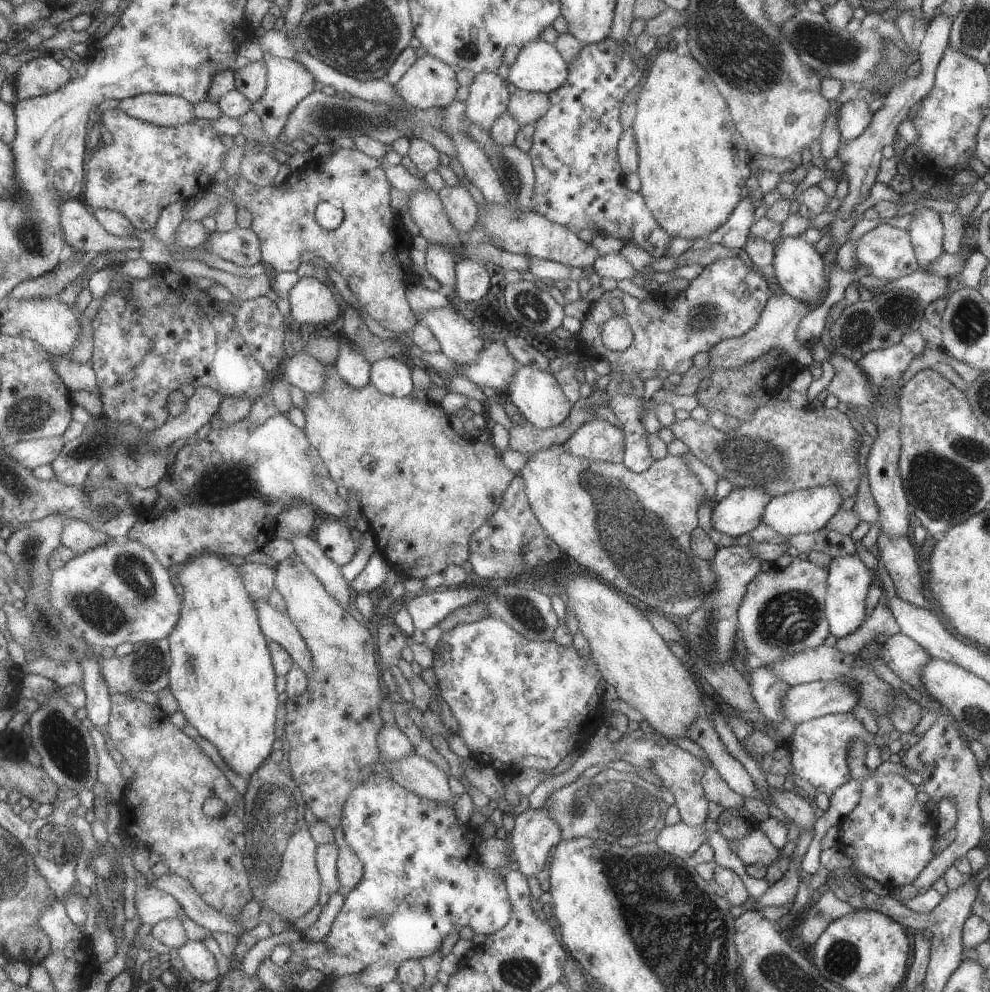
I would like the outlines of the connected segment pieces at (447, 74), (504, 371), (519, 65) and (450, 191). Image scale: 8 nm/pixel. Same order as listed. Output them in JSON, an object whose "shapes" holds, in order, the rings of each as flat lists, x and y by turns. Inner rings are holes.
{"shapes":[[[425,55,409,69,409,72,395,85,398,94,404,98,411,107,426,109,429,107,448,108,456,102,457,90,460,85,457,82,457,72,444,60,433,55]],[[495,342,479,354,477,362,473,362,473,364,459,364,459,362,455,362,455,364,459,366,461,375,475,383,479,388,487,386,496,389,498,392,505,392,505,390,508,392,511,389,511,384,513,384,513,376,517,372,517,362,515,356,511,355,505,342]],[[535,40,521,48,508,82,523,91,551,94,565,85,569,74,570,64,557,46]],[[465,185,444,186,439,192,449,219,459,234,467,237,479,223,479,206]]]}

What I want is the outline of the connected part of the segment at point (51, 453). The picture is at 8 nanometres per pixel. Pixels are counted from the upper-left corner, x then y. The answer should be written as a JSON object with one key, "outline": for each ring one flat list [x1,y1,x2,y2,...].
{"outline":[[64,436,33,439,5,446,5,452,9,452,9,456,13,456,19,464,23,464,23,466,33,470,41,465,52,465,61,455,66,444]]}

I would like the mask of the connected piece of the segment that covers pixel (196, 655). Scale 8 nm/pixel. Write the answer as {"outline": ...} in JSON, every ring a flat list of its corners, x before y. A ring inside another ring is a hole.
{"outline":[[203,552,189,564,174,571,178,588,184,596,181,620,169,637,173,667,170,691,175,696,189,724,219,751,224,762,241,776,251,776,262,768,273,752,277,740,279,692,275,688,275,666,271,660,268,638,261,628,259,610,245,588,243,576,224,554]]}

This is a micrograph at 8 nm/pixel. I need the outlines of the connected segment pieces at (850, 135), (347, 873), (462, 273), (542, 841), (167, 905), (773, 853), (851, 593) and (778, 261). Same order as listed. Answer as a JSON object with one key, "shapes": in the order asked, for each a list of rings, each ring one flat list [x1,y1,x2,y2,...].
{"shapes":[[[852,99,842,103,839,110,837,127,843,140,853,140,869,126,873,112,869,109,868,102]],[[342,826,333,829,333,834,335,834,334,843,339,846,339,880,342,886,353,890,363,881,365,864,359,858,359,854,353,848,349,848]],[[469,259,458,262,456,267,456,294,466,302,482,300,492,290,492,275,486,265]],[[529,808,518,815,511,833,511,848,516,855,516,870,525,876,539,876,551,865,556,847,563,839,561,826,549,810]],[[147,885,134,894,134,906,143,924,155,927,159,922,171,918,180,918,182,905,175,896]],[[758,827,752,828,751,832,739,840,727,840,727,846,745,866,763,864,768,867,779,855,779,849,769,842]],[[847,554,831,559,827,566,827,590,825,590,824,612,828,623,828,632,837,639,853,634,865,621,865,598,870,586,872,573,856,554]],[[803,236,784,237,773,248,773,264,777,284,788,298,801,300,805,304,819,306,828,292,828,282,823,278,823,258,817,254,813,244,807,244]]]}

